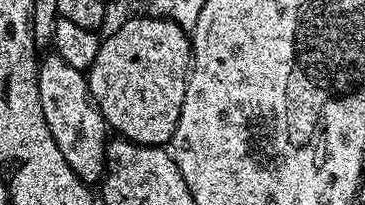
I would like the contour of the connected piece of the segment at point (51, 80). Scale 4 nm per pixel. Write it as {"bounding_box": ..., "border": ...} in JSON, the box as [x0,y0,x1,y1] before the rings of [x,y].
{"bounding_box":[38,54,108,182],"border":[[[50,54],[46,61],[41,61],[38,68],[38,93],[40,106],[44,110],[44,118],[48,122],[48,130],[52,130],[52,138],[56,138],[56,146],[60,146],[60,154],[68,162],[71,170],[83,182],[101,181],[104,176],[102,163],[106,160],[106,132],[108,120],[94,109],[90,101],[90,88],[86,85],[87,73],[80,68],[68,66],[57,54]]]}

